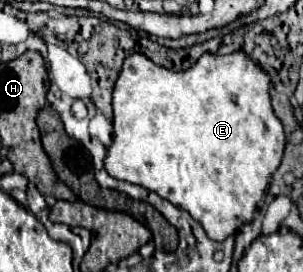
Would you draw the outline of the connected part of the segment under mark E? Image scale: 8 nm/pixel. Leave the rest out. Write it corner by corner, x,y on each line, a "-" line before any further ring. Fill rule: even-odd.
233,52
233,54
203,54
195,66
191,66
189,70
183,72
173,72
167,70
155,62
151,62
147,56
143,54
131,54
125,58
123,62
123,70
115,82
115,92
113,92
113,144
107,148
107,158
105,158
105,170
117,178
117,180
125,180
137,186
143,186
155,194
159,194
161,198
169,200
173,206
179,206
183,210
187,210
207,232
207,236
215,242
223,242
227,236
235,234
243,224
253,220
253,214
259,206
259,202
263,200
269,180
273,176
273,172
279,168
281,156
283,156
283,148
285,148
285,134
283,134
283,126
279,122
279,118
273,114
271,108
271,100
269,100
269,76
267,72
263,72
253,60
249,60
249,56
245,56
243,52

